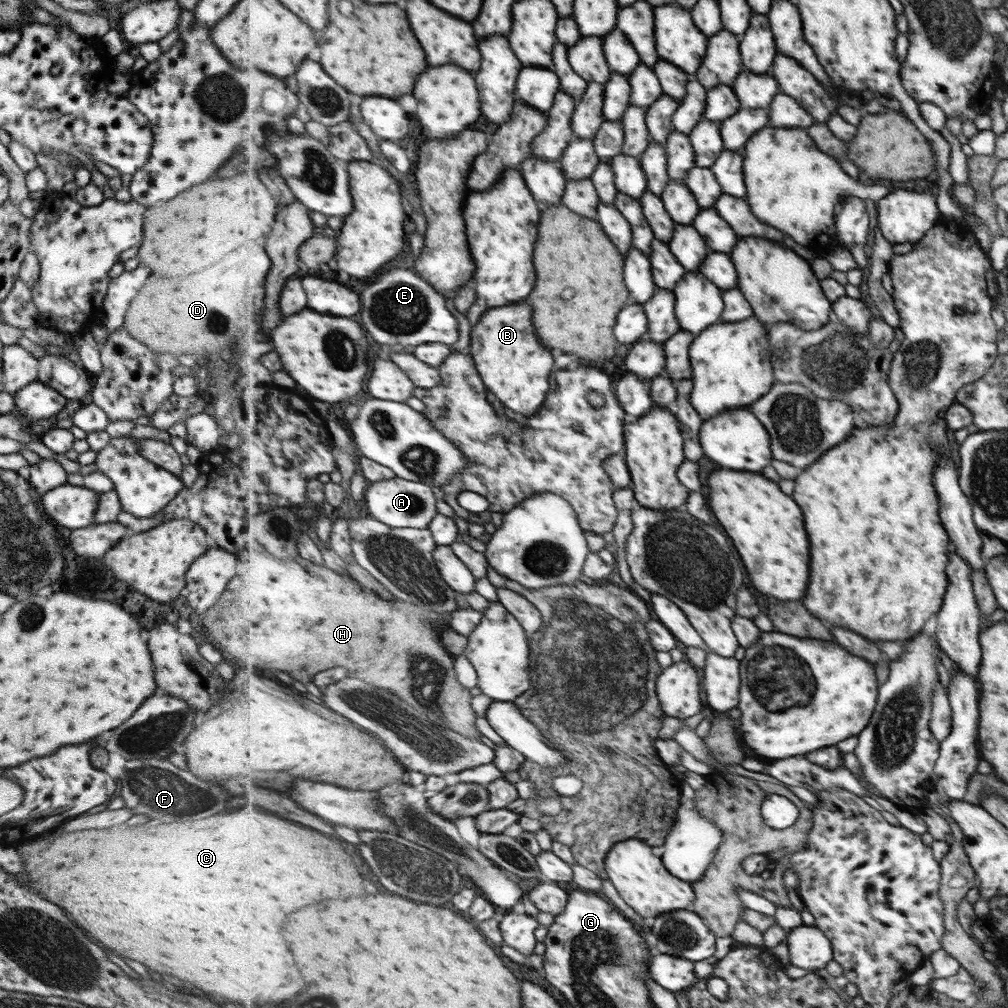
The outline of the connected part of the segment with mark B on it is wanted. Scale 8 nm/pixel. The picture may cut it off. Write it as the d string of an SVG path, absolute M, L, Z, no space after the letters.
M521 302L484 312L477 327L472 327L470 336L471 356L476 361L487 392L495 393L513 412L527 417L535 415L551 395L549 378L555 368L555 356L537 336L533 306Z

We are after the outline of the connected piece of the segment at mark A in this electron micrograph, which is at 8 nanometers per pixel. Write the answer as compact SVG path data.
M396 477L391 480L372 482L363 494L367 512L373 514L373 519L393 528L429 528L437 514L437 500L433 488L421 482Z

